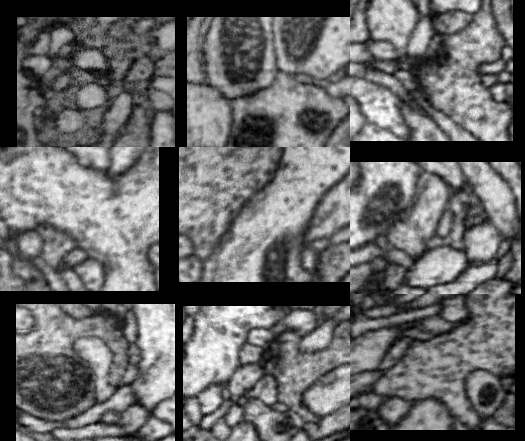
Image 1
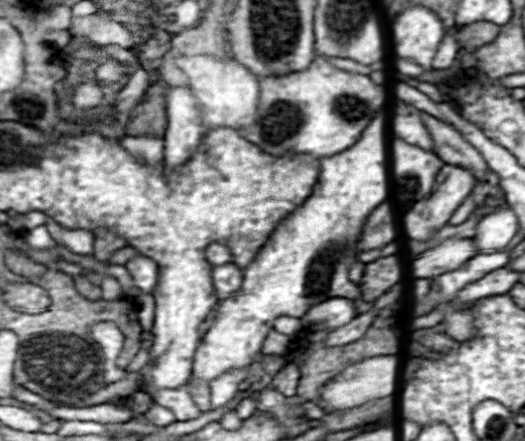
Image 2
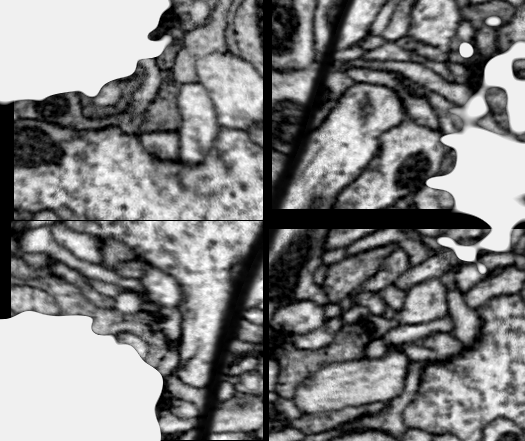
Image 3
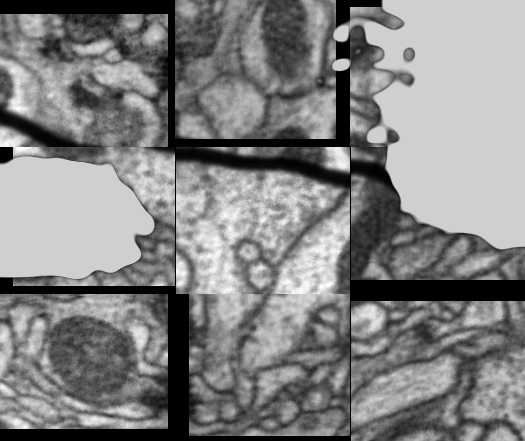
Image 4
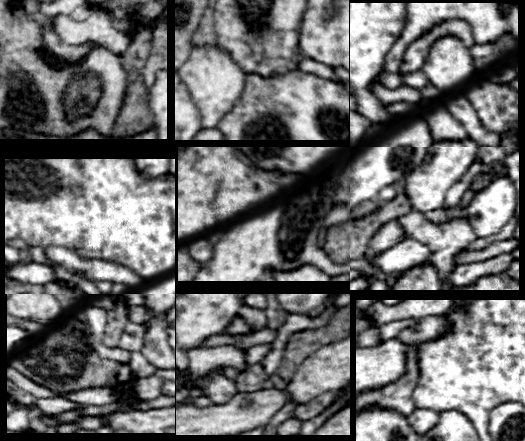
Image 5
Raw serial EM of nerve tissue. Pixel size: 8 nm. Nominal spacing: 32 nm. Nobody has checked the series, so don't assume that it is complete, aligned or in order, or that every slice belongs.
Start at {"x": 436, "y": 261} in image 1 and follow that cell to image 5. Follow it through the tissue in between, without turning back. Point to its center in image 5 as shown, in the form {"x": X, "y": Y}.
{"x": 411, "y": 252}

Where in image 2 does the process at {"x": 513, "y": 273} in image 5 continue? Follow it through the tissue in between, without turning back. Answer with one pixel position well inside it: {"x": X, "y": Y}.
{"x": 524, "y": 297}

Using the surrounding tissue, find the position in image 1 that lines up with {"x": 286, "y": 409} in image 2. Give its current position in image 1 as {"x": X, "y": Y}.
{"x": 269, "y": 417}

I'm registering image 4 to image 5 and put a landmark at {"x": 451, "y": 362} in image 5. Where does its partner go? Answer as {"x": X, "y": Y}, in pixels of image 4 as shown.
{"x": 501, "y": 373}

